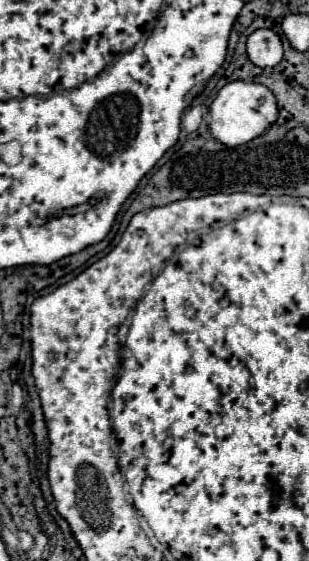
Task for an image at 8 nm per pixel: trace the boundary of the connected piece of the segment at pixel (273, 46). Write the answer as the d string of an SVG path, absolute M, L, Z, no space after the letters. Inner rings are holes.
M255 30L245 44L247 58L259 68L273 68L283 58L281 38L273 30Z

